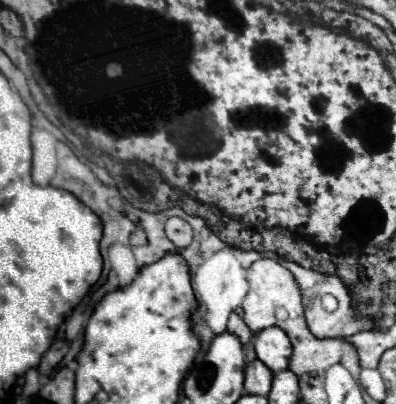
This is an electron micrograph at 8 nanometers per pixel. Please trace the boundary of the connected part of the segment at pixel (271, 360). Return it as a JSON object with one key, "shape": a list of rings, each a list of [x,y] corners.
{"shape":[[[271,326],[255,334],[253,344],[255,344],[257,358],[263,360],[263,364],[267,364],[273,372],[287,370],[293,346],[289,336],[279,326]]]}

